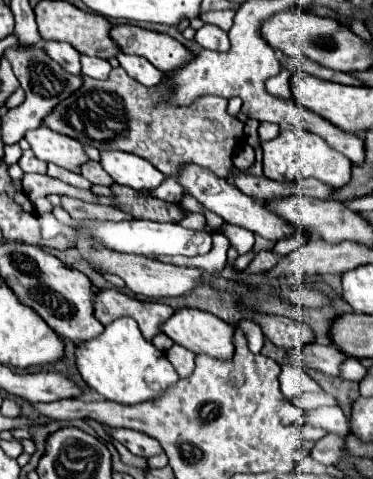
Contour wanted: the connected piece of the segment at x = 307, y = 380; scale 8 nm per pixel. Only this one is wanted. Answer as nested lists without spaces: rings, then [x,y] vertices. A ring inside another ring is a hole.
[[[280,364],[278,378],[282,384],[282,394],[288,400],[300,392],[320,392],[322,390],[298,364]]]

